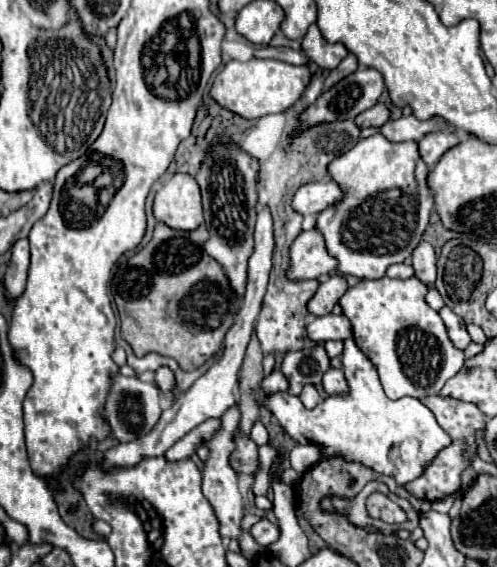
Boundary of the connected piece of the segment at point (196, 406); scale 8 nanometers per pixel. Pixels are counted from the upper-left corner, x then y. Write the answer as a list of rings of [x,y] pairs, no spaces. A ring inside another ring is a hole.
[[[263,207],[257,213],[257,225],[255,225],[255,251],[249,259],[249,279],[247,279],[247,291],[239,309],[239,315],[233,323],[233,327],[227,331],[225,337],[225,349],[223,355],[219,357],[219,361],[215,361],[207,373],[203,377],[199,377],[185,393],[181,393],[163,413],[161,419],[157,421],[157,427],[153,427],[153,431],[149,431],[149,435],[143,435],[141,439],[133,439],[129,443],[119,443],[117,447],[105,451],[103,461],[99,467],[105,467],[105,471],[113,469],[113,467],[135,467],[141,459],[147,457],[161,457],[165,455],[165,451],[177,443],[183,435],[187,435],[191,429],[195,429],[197,425],[201,425],[207,419],[213,417],[221,417],[223,411],[227,411],[229,407],[233,407],[237,403],[237,373],[239,367],[243,363],[243,355],[247,349],[247,343],[251,339],[257,315],[261,311],[261,299],[265,295],[265,287],[267,287],[267,279],[269,279],[269,271],[271,271],[271,253],[273,253],[273,219],[271,219],[271,211],[269,207]]]

